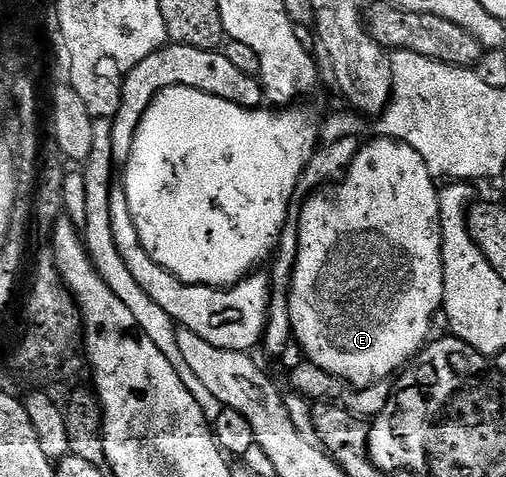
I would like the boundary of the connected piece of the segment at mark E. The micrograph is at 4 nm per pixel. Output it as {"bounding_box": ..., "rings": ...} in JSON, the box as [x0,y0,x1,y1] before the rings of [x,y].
{"bounding_box":[290,137,444,387],"rings":[[[374,137],[370,144],[362,145],[358,155],[346,169],[345,178],[333,189],[310,195],[301,204],[299,217],[299,255],[296,257],[294,276],[291,279],[290,317],[293,342],[302,346],[309,362],[315,363],[324,373],[340,377],[353,387],[367,387],[397,376],[413,360],[414,356],[426,346],[431,338],[430,326],[434,323],[434,314],[443,310],[444,297],[444,261],[442,260],[442,222],[440,221],[440,187],[435,176],[430,174],[424,157],[416,153],[407,143],[397,143],[394,139]]]}

